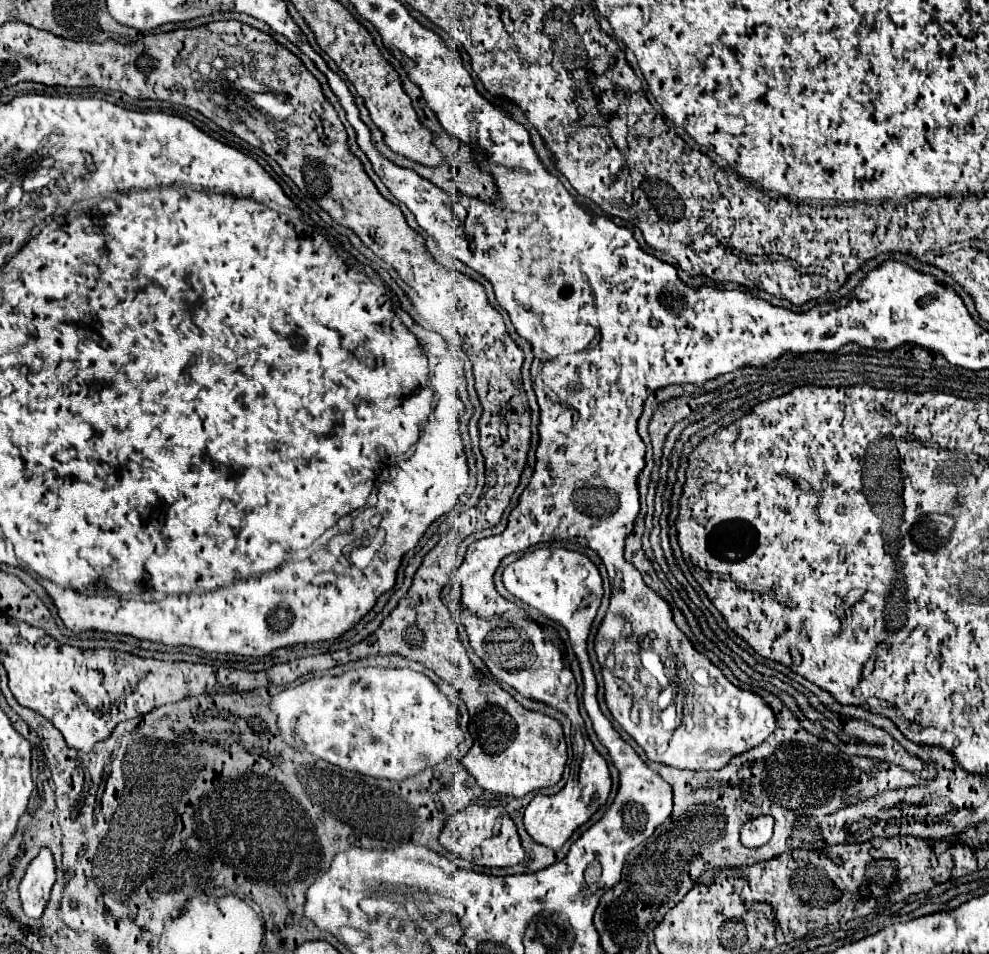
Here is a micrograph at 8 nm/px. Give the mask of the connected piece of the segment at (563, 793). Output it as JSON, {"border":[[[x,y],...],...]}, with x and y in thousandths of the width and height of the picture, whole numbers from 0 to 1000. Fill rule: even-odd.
{"border":[[[593,778],[593,786],[590,786],[590,792],[588,792],[580,820],[572,820],[572,824],[560,834],[542,832],[540,839],[532,847],[530,866],[532,866],[534,874],[540,878],[540,883],[564,893],[570,887],[570,883],[578,876],[578,872],[584,866],[588,866],[590,862],[595,862],[597,855],[607,845],[613,843],[617,826],[619,826],[619,820],[617,820],[617,809],[615,809],[613,797],[601,786],[601,782],[597,778]]]}

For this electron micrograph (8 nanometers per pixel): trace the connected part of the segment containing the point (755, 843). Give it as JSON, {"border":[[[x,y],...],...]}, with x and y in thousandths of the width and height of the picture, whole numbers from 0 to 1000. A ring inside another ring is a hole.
{"border":[[[768,855],[768,857],[756,860],[750,868],[748,881],[756,889],[768,889],[781,878],[781,868],[783,868],[781,855]]]}

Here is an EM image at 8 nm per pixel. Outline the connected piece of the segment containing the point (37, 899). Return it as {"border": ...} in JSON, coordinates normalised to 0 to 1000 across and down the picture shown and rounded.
{"border":[[[42,889],[40,895],[30,904],[22,925],[20,925],[20,945],[28,962],[38,964],[49,945],[51,931],[57,922],[55,901],[49,889]]]}

